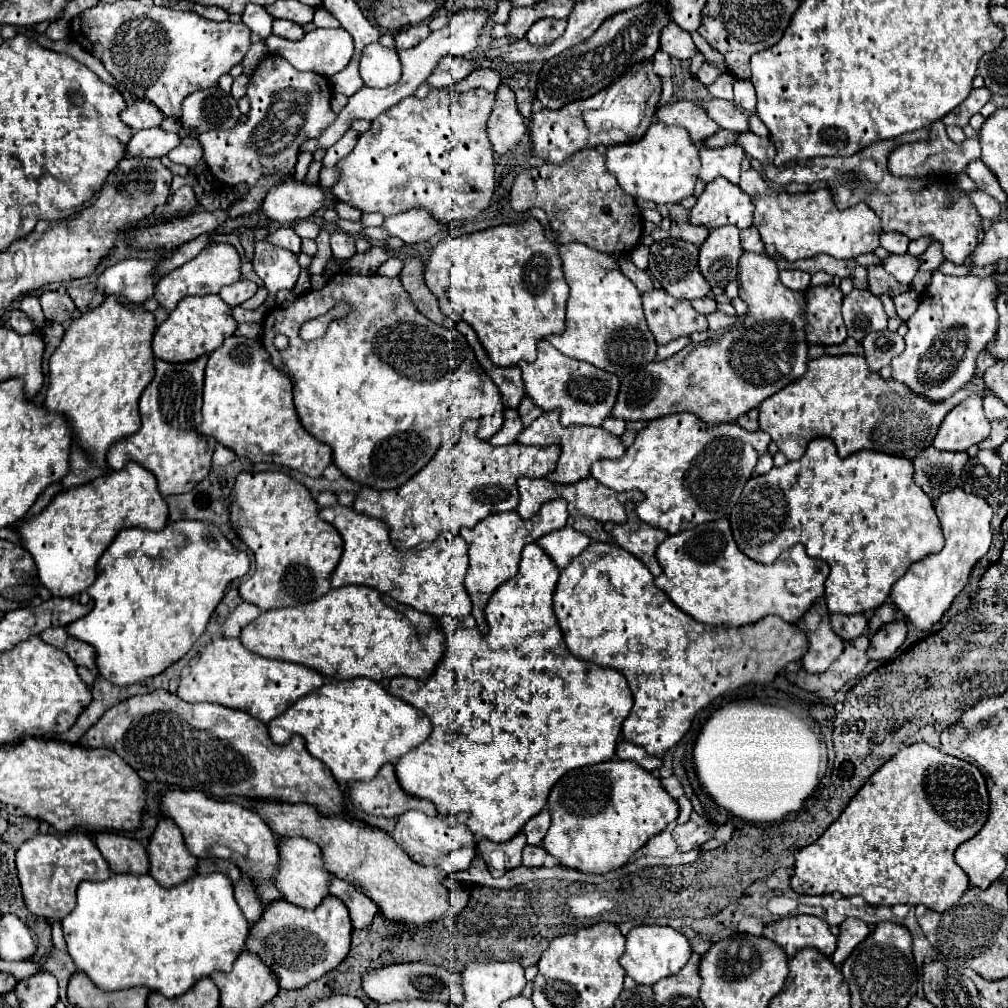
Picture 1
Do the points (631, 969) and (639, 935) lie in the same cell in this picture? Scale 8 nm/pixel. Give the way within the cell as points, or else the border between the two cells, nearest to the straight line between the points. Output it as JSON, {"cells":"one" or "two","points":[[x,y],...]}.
{"cells":"one","points":[[633,970],[648,953]]}

